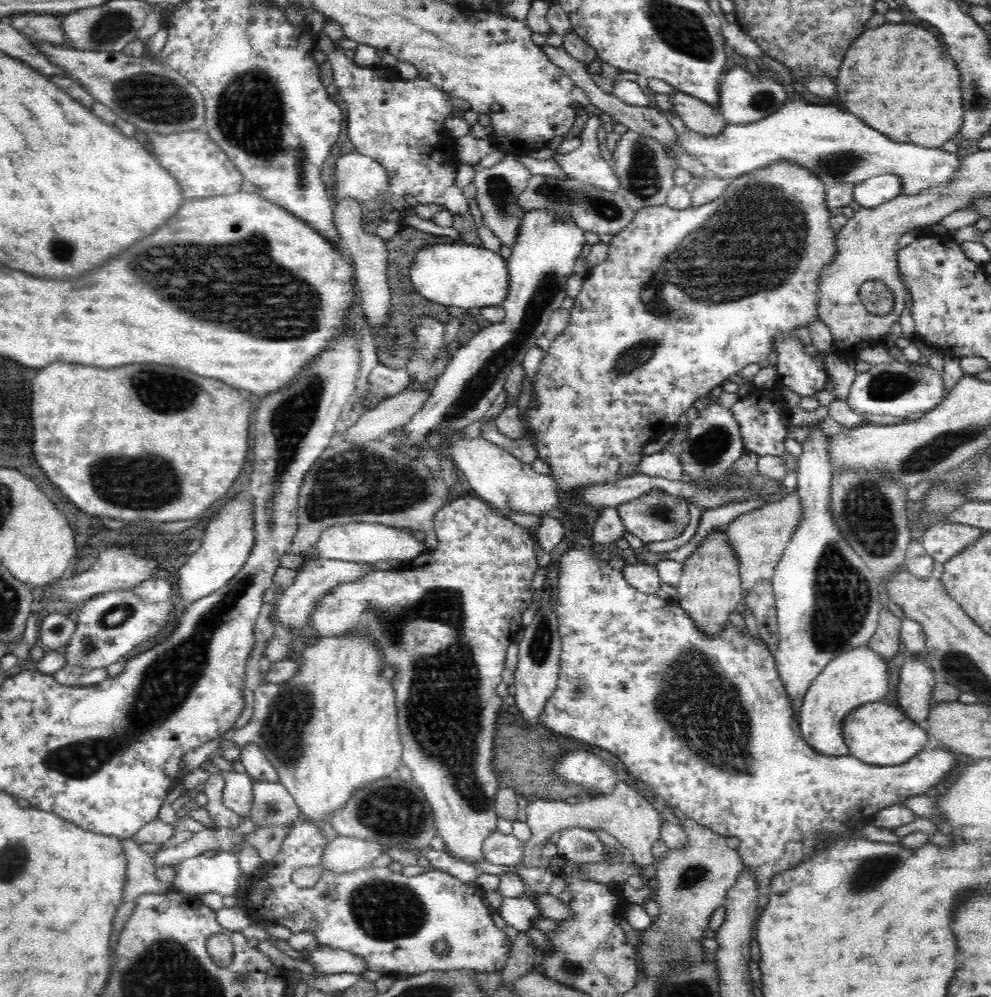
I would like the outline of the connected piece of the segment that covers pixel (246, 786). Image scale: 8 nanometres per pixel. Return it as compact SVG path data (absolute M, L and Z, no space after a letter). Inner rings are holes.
M221 766L221 775L225 780L224 809L233 810L236 818L242 818L252 806L253 778L246 771L237 772L225 766Z

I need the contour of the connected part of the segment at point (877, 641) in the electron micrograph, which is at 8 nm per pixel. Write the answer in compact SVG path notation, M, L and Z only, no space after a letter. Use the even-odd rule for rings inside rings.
M882 606L879 612L880 620L874 633L869 640L869 649L874 649L879 654L883 654L888 659L892 658L892 654L896 654L901 641L901 620L893 618Z

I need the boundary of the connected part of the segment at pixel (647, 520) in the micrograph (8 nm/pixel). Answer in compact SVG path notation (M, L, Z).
M656 489L642 494L641 497L619 504L616 511L624 527L644 543L662 542L662 540L676 538L684 532L690 522L690 510L686 499L668 495L668 493L656 491Z

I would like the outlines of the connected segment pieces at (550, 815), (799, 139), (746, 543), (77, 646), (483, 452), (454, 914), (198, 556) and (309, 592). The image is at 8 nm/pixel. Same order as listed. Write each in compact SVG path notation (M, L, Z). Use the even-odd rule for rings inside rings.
M619 781L614 786L612 794L579 799L576 804L566 803L565 800L527 799L524 814L526 814L525 823L532 831L531 839L524 845L524 858L522 861L522 864L525 864L528 868L547 866L545 861L540 861L542 846L547 842L546 838L566 827L582 827L591 830L602 828L631 850L633 854L632 861L635 864L640 866L652 865L655 861L653 845L661 838L660 823L667 820L648 803L640 790L634 789L624 781Z
M792 99L762 120L748 124L726 124L718 133L698 133L688 129L681 135L677 134L677 148L704 164L711 176L721 180L736 179L774 161L787 159L812 169L827 187L839 183L858 185L880 174L898 174L903 193L918 193L930 186L946 184L954 176L961 160L956 153L944 151L942 147L928 148L912 143L897 143L886 135L880 136L880 132L872 132L872 128L868 128L868 125L860 122L860 119L856 120L853 114L841 110L836 104L817 105Z
M798 489L783 499L772 504L762 505L747 514L740 514L724 527L726 535L730 537L730 548L734 551L739 564L740 587L743 592L749 591L758 580L771 580L780 558L784 556L791 536L799 530L805 520L804 503L799 496Z
M132 589L105 592L100 596L87 599L79 613L70 642L60 650L66 661L65 667L106 668L109 664L120 662L120 656L124 656L136 644L160 636L160 632L166 628L166 624L170 620L172 610L174 610L172 602L148 601L142 599L140 595L136 595ZM120 606L129 606L130 615L120 624L108 627L103 622L104 616L118 610Z
M461 433L454 435L447 441L445 451L454 466L464 473L472 490L480 496L480 499L493 503L493 506L503 514L517 512L534 514L542 518L544 513L557 508L555 484L552 478L548 478L548 474L536 472L532 463L526 464L518 460L516 456L481 437L470 440L465 439Z
M298 821L292 826L290 832L286 835L286 838L281 844L280 850L278 850L278 855L275 860L270 864L270 867L264 868L265 872L262 872L262 880L264 882L254 882L252 888L248 890L248 898L250 898L250 904L246 906L246 915L248 915L249 920L270 920L270 922L276 922L276 924L282 924L282 926L288 926L292 932L304 932L304 930L310 930L314 932L318 944L324 944L333 948L333 950L342 950L353 952L356 956L363 958L367 964L369 970L374 970L374 972L382 972L383 974L390 974L390 970L400 970L400 972L407 972L410 975L416 975L417 973L428 972L431 970L448 971L448 970L476 970L480 972L496 972L504 968L507 963L508 955L511 952L511 944L504 933L504 930L499 930L494 924L494 920L490 915L491 907L484 905L482 899L485 898L485 893L480 890L476 884L464 883L460 879L456 879L451 873L443 872L438 868L434 868L427 864L428 872L424 874L418 874L418 876L404 876L402 873L394 873L386 868L376 868L373 866L372 862L364 866L364 868L356 869L350 873L336 874L332 873L330 870L322 869L322 853L324 852L324 847L328 844L328 841L324 838L322 833L320 833L320 825L312 821ZM303 867L320 867L322 869L322 874L320 874L320 879L318 882L312 886L312 888L299 888L292 880L292 876ZM438 940L444 940L448 946L450 946L450 954L446 958L440 958L438 954L432 952L432 946L434 942Z
M230 502L220 510L218 518L212 520L205 529L205 537L199 549L179 568L175 587L178 588L177 599L180 600L180 604L192 604L212 594L228 584L232 577L240 572L254 548L256 540L254 528L254 505L250 506L248 502Z
M305 560L302 570L298 570L295 581L283 590L282 596L277 600L277 609L275 616L281 624L287 629L303 627L308 623L309 614L313 608L325 595L338 583L344 581L356 581L358 577L364 576L365 573L374 572L375 570L368 563L355 563L343 560Z

